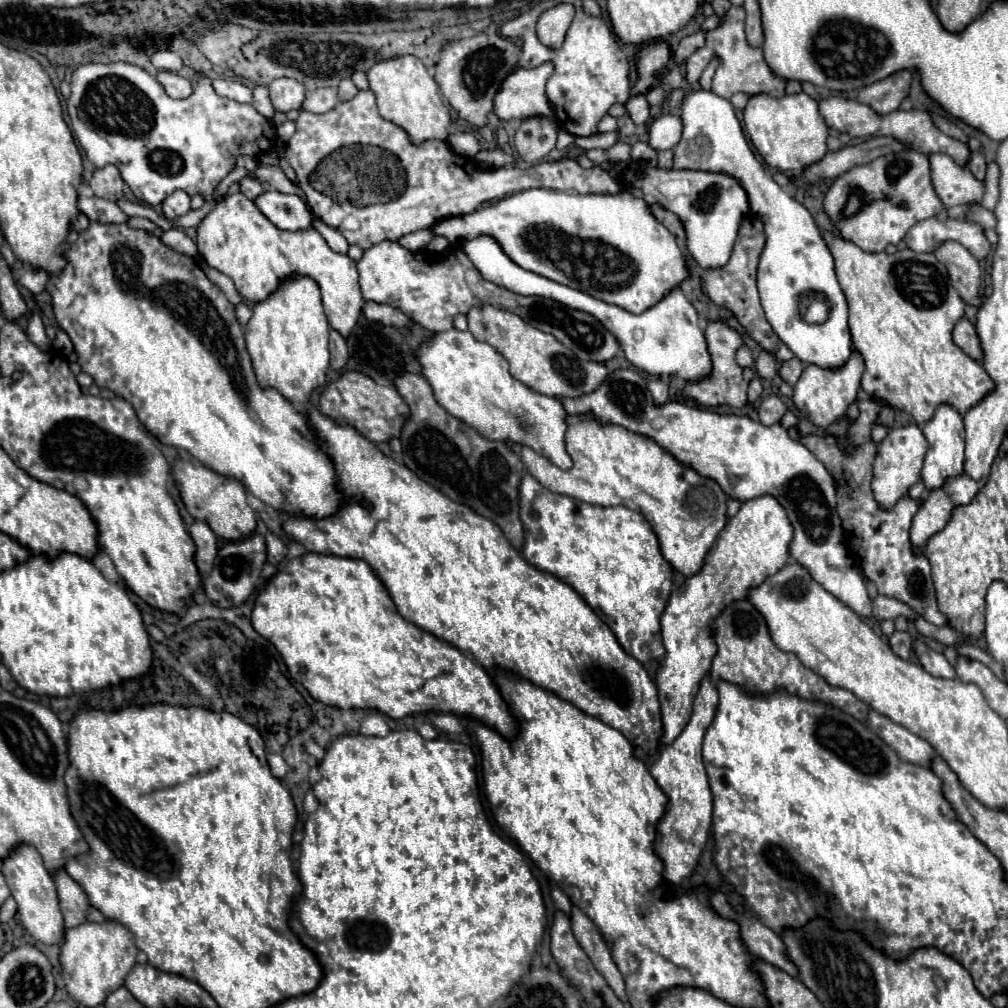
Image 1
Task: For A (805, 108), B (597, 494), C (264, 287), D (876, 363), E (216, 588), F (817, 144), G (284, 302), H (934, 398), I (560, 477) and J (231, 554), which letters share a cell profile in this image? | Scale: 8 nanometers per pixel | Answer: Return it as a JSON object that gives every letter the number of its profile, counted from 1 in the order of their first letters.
{"A":1,"B":2,"C":3,"D":4,"E":5,"F":1,"G":6,"H":4,"I":2,"J":5}

